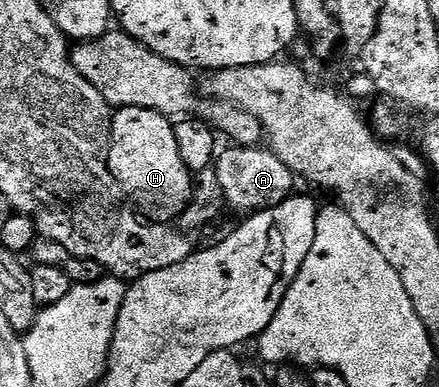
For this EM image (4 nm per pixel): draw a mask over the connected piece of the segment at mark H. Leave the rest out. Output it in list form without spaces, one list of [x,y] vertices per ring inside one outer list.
[[[138,107],[120,108],[109,129],[109,172],[146,220],[166,225],[180,220],[193,198],[194,176],[179,157],[173,129],[166,116]]]

